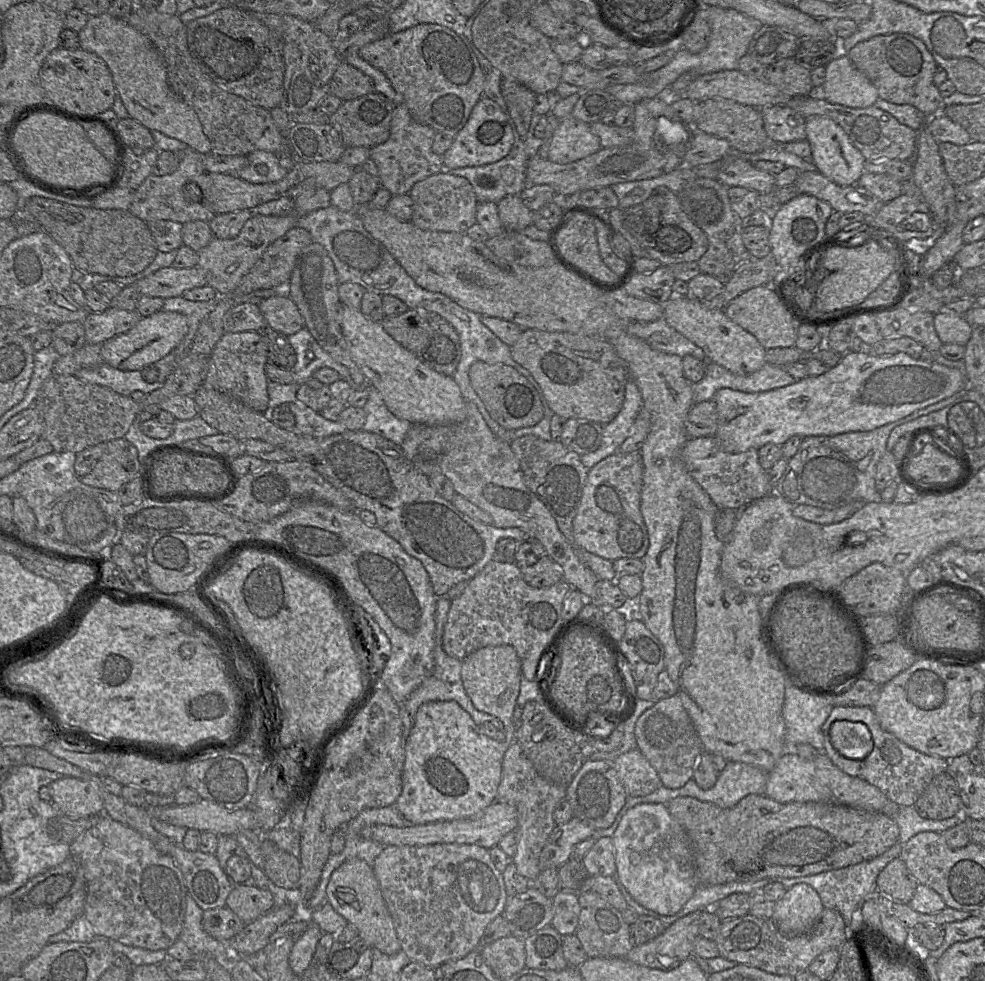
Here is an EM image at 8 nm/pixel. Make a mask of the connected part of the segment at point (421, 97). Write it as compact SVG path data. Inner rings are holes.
M420 24L366 44L358 54L387 76L411 116L436 132L447 131L456 135L464 127L473 107L483 96L485 78L477 58L463 40L449 28L436 24Z

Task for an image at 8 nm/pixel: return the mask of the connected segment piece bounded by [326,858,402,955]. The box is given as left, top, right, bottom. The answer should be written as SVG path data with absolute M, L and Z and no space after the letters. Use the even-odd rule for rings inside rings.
M353 858L335 869L328 882L326 895L333 909L356 928L358 936L370 947L387 955L402 950L373 868L365 861Z

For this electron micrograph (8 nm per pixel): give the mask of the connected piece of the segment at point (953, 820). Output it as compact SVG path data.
M889 802L882 813L897 823L899 827L898 842L902 845L920 832L944 832L963 822L966 818L957 814L944 820L924 819L917 813L914 805L903 806L894 802Z

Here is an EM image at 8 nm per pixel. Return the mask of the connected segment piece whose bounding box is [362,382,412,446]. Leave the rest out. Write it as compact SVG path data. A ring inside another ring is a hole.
M369 382L365 384L365 389L368 390L368 400L363 407L366 420L362 430L378 434L401 446L412 424L392 414L381 394Z

